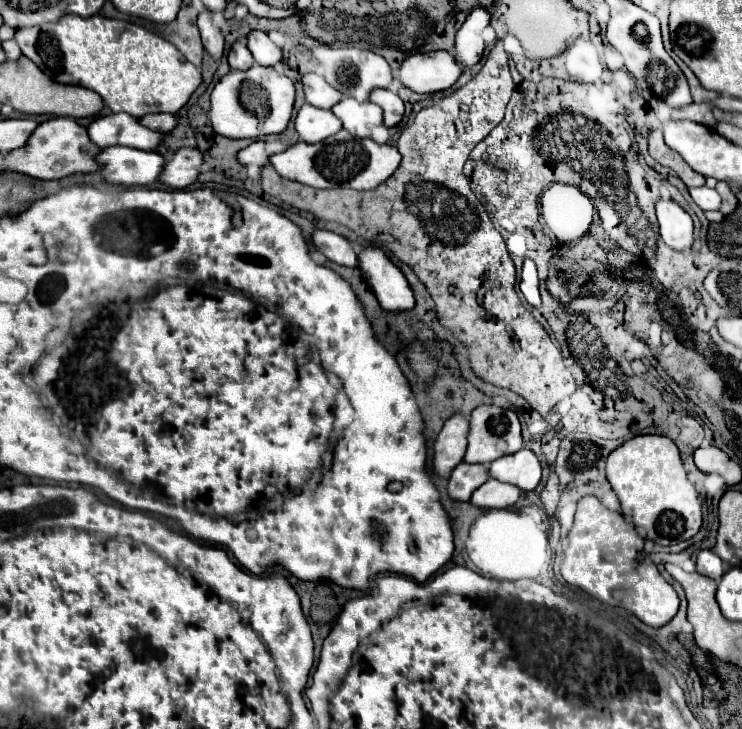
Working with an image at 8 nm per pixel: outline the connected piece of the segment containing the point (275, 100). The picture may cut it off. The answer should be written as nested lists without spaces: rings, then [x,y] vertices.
[[[254,64],[246,72],[232,70],[214,86],[210,120],[214,130],[226,138],[258,138],[266,134],[280,134],[286,130],[292,108],[294,108],[296,88],[294,82],[278,72],[276,68],[264,68]]]

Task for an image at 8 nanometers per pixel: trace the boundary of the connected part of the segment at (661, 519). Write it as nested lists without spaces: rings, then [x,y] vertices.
[[[634,436],[618,446],[606,460],[606,478],[620,500],[620,510],[624,518],[630,518],[632,524],[644,532],[644,536],[660,546],[672,546],[692,538],[702,524],[702,506],[694,486],[686,478],[686,470],[680,460],[676,444],[664,436]]]

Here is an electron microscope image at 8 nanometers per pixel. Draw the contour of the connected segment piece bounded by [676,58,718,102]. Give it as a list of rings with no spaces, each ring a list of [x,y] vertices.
[[[676,58],[676,62],[678,62],[678,66],[682,68],[682,72],[684,72],[686,78],[688,78],[688,84],[690,84],[690,90],[692,90],[692,98],[694,98],[694,102],[708,102],[708,100],[714,100],[714,98],[718,96],[716,92],[710,92],[710,90],[702,88],[700,82],[698,82],[698,78],[690,72],[690,68],[688,68],[680,58]]]

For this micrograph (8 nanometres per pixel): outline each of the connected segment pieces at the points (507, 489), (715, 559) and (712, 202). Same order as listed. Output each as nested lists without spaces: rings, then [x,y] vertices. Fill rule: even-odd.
[[[490,478],[472,494],[470,502],[480,508],[508,508],[518,502],[520,494],[522,490],[518,486]]]
[[[700,550],[698,552],[698,572],[712,580],[720,580],[724,574],[724,564],[714,550]]]
[[[702,186],[702,188],[690,188],[692,200],[702,208],[702,210],[718,210],[722,204],[722,198],[716,190]]]

